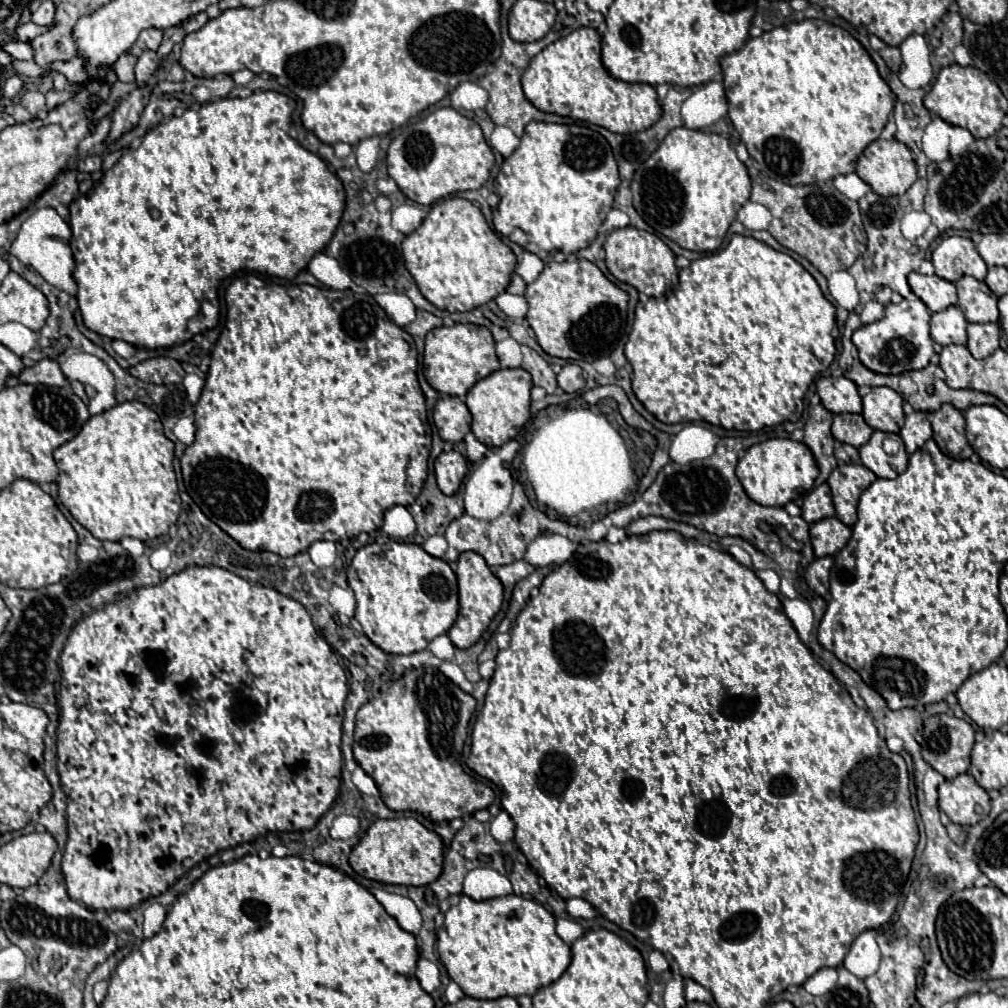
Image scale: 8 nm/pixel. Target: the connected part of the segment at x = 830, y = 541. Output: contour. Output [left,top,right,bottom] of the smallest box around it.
[811,516,851,558]

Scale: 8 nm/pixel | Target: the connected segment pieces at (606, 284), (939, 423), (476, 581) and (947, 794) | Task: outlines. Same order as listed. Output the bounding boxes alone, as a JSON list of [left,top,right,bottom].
[[525,260,629,362],[929,404,973,460],[449,552,503,648],[938,774,991,826]]

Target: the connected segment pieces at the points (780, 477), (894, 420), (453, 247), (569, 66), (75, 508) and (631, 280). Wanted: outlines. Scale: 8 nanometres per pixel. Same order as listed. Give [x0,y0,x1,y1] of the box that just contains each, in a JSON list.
[[737,438,819,506],[863,388,905,434],[403,198,515,312],[521,28,659,134],[53,400,181,542],[603,226,677,298]]

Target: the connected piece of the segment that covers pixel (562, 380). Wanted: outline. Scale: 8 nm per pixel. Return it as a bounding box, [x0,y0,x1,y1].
[557,364,585,394]

